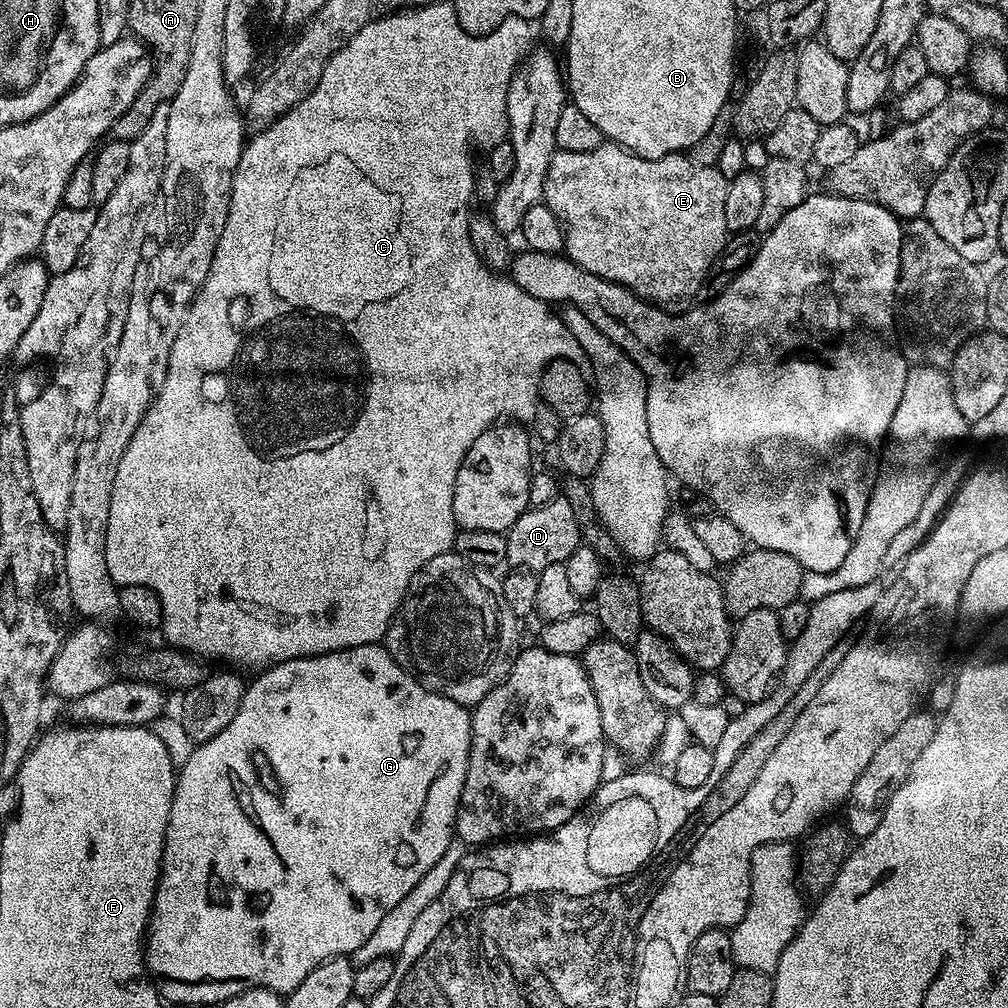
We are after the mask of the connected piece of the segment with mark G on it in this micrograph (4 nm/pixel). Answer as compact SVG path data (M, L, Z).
M379 643L359 644L346 650L323 652L321 656L287 660L281 664L273 664L271 668L263 669L257 676L260 677L253 684L249 683L245 687L244 697L238 706L238 714L230 718L230 726L226 726L222 734L214 734L214 738L210 738L204 744L195 745L190 758L186 758L184 765L178 769L176 789L170 806L170 818L166 826L164 853L160 859L160 876L156 879L152 917L148 919L148 931L144 938L144 966L147 975L155 984L157 992L168 1002L173 1000L176 1004L216 1004L220 1006L226 998L247 988L269 988L281 994L292 992L294 986L298 986L298 982L302 982L302 978L310 974L310 970L314 970L324 961L333 960L335 956L351 957L355 954L358 946L362 946L362 942L366 942L366 938L370 938L370 934L378 930L378 922L382 922L382 918L386 918L386 914L390 914L390 910L394 910L394 906L398 906L398 902L402 902L402 898L406 898L406 894L410 894L410 890L418 886L418 878L422 878L422 874L426 874L426 870L430 870L430 866L434 866L434 862L438 862L438 858L442 858L442 854L446 854L448 847L454 843L456 815L460 809L462 786L466 782L468 755L472 741L472 713L465 705L423 688L409 672L402 670L402 666L398 666L398 662L394 662L387 648Z

